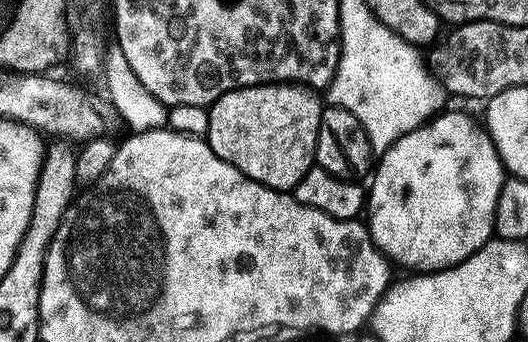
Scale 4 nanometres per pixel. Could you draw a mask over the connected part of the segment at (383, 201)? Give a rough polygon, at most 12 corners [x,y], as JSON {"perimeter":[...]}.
{"perimeter":[[442,111],[380,153],[367,227],[442,272],[494,235],[503,165]]}

